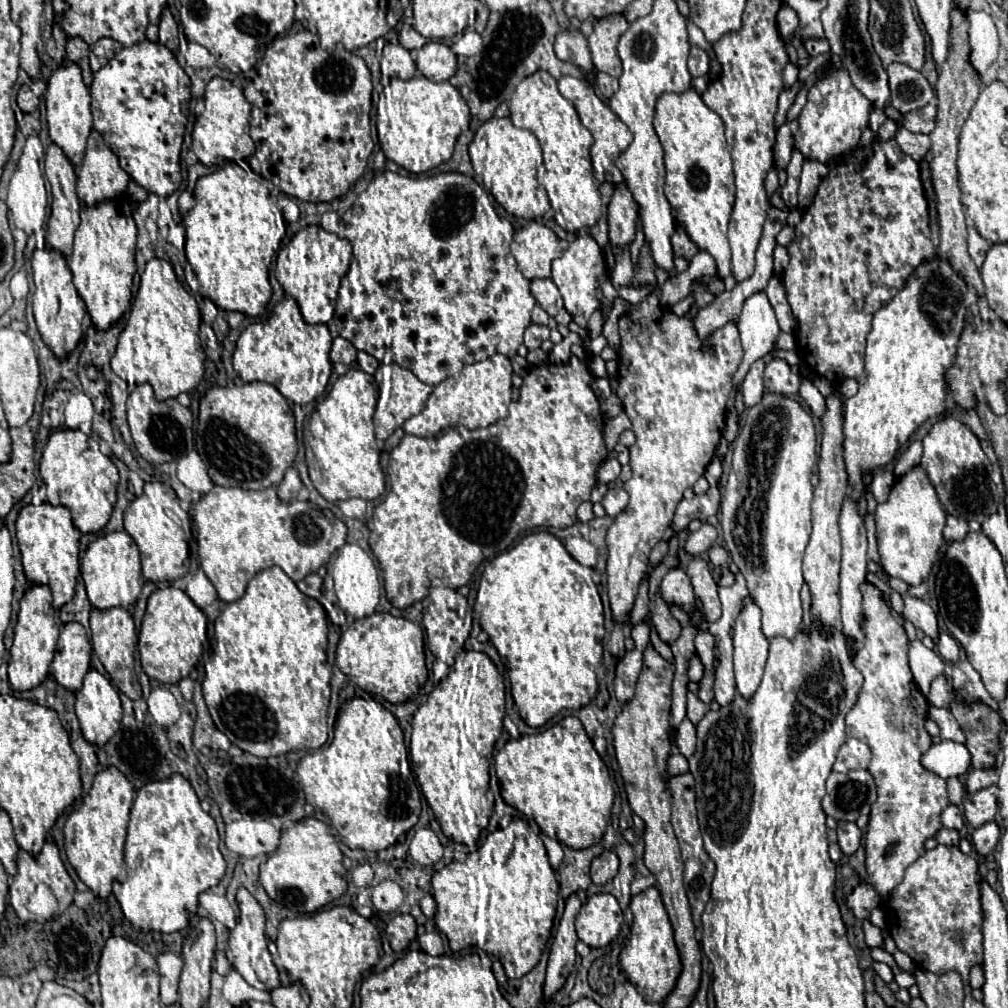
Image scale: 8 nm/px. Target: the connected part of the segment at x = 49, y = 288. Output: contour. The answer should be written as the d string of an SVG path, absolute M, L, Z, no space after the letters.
M35 250L33 254L33 282L35 282L35 292L33 292L33 316L37 322L37 330L47 344L47 348L57 356L57 358L67 358L75 350L75 346L81 340L81 324L85 318L85 304L79 298L75 286L73 286L73 276L67 266L67 260L51 250Z

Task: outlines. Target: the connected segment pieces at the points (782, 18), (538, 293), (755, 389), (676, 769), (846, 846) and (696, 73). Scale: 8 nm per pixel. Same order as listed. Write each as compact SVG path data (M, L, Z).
M783 4L783 8L781 8L779 14L777 14L777 30L779 30L779 34L785 38L785 42L791 42L793 34L797 32L797 26L799 26L797 12L795 12L791 6Z
M549 278L533 280L531 282L531 294L549 316L557 316L559 310L563 308L563 298L561 298L557 286L553 284L553 280L549 280Z
M757 360L757 362L749 368L749 372L747 372L747 376L745 376L745 384L741 386L741 392L743 392L743 402L745 402L747 408L755 406L755 404L761 400L761 396L763 396L764 369L764 361Z
M671 754L667 758L667 770L665 770L665 778L671 778L671 776L679 776L683 772L687 772L689 766L687 766L687 760L683 754Z
M839 822L837 836L839 836L839 848L845 856L851 856L861 846L862 830L857 828L855 822Z
M691 48L691 54L689 54L689 72L693 78L699 78L699 76L705 76L709 72L709 58L705 54L705 50L701 48Z

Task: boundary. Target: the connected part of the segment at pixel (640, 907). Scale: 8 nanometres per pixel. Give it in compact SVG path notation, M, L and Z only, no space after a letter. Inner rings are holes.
M655 886L631 896L629 908L633 912L633 924L631 924L629 942L619 956L621 968L629 978L629 982L635 986L635 990L643 996L643 1000L663 1002L665 996L675 988L675 982L681 974L681 960L673 940L673 928L667 910Z

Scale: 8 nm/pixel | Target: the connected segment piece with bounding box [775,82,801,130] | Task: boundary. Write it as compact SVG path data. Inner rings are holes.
M797 82L791 90L783 90L781 96L779 96L779 108L777 108L777 114L775 114L775 130L779 130L779 126L785 122L785 116L787 116L787 110L791 108L793 100L795 100L795 94L799 92L801 84Z

